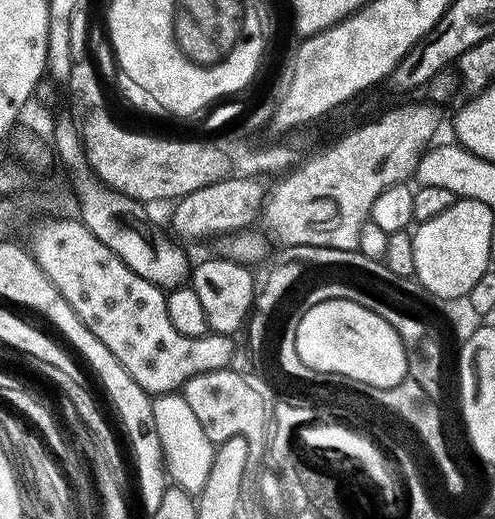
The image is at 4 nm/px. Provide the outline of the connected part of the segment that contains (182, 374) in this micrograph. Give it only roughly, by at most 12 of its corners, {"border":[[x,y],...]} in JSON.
{"border":[[79,219],[27,243],[83,326],[150,397],[234,363],[185,338],[163,289]]}

